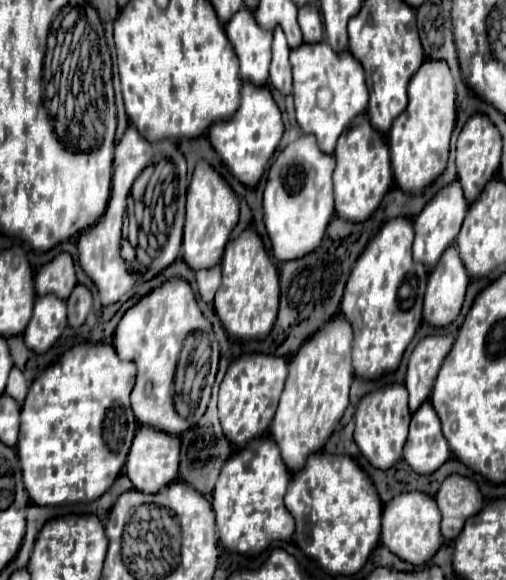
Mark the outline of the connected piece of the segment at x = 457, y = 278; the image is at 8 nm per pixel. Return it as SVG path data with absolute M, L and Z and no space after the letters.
M455 245L447 247L439 265L429 271L425 301L423 301L423 321L445 327L461 311L465 289L469 285L469 275L463 269L463 261Z

